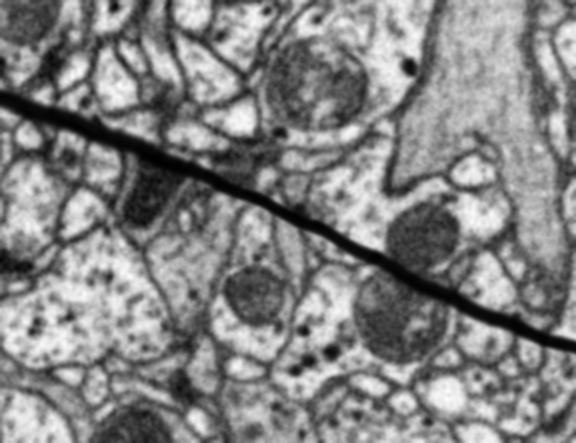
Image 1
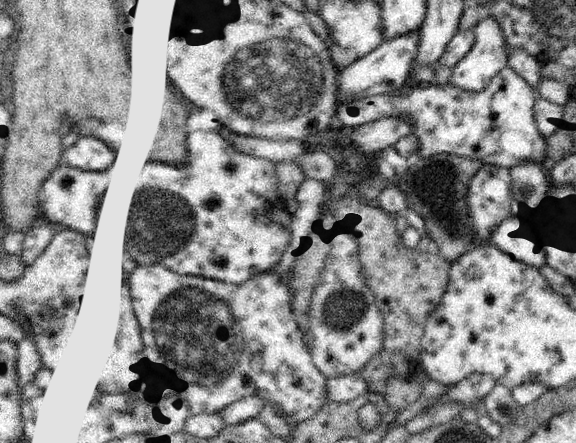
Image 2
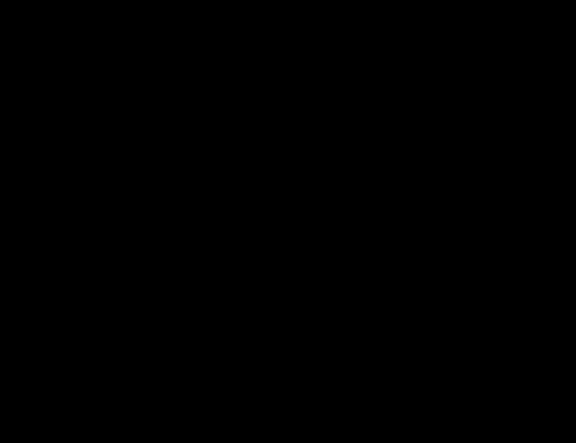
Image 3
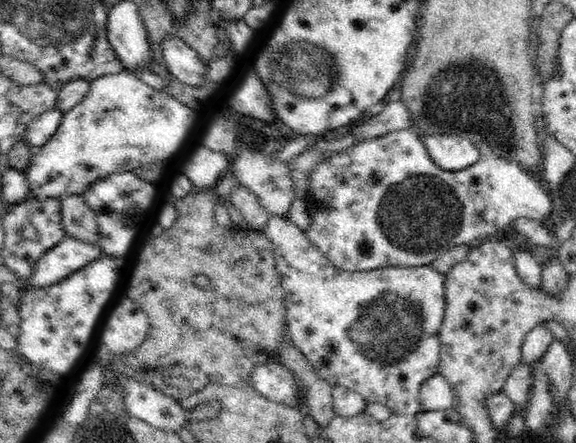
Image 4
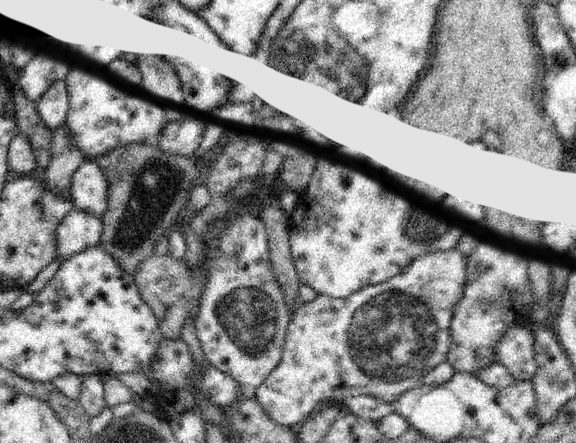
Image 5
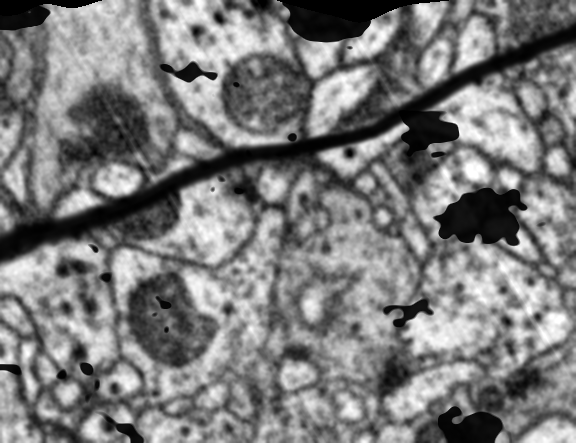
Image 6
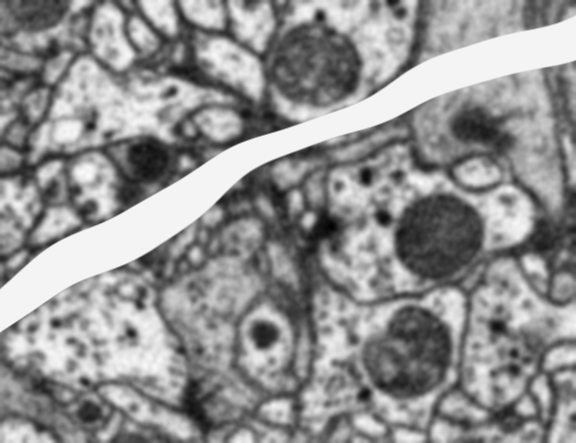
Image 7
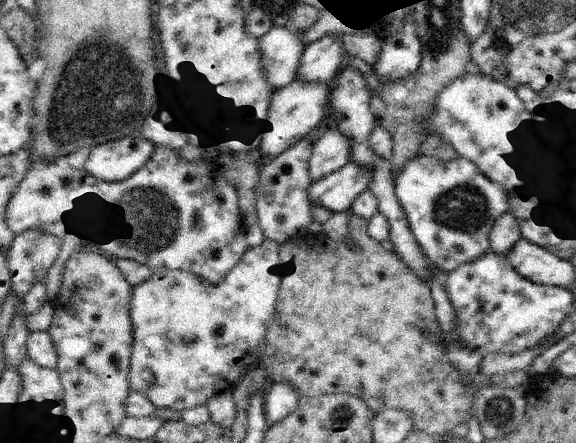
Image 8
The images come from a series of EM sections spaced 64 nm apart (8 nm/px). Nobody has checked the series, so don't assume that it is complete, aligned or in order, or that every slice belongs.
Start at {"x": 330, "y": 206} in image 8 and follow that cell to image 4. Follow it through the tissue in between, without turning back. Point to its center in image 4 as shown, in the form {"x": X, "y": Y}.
{"x": 122, "y": 123}

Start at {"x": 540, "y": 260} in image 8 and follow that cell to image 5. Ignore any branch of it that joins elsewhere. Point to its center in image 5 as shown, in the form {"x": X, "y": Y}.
{"x": 80, "y": 230}

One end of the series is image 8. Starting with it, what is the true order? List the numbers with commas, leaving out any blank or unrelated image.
8, 4, 6, 7, 2, 1, 5

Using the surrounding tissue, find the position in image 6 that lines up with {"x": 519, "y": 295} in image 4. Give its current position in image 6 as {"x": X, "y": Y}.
{"x": 34, "y": 267}

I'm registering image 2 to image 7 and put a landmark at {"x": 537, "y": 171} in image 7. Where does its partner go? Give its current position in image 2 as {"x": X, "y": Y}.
{"x": 34, "y": 153}

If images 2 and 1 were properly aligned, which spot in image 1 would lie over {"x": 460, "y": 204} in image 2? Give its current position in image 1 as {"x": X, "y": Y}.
{"x": 136, "y": 179}

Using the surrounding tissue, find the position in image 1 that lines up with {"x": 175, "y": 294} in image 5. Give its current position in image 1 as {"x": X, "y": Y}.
{"x": 182, "y": 275}

